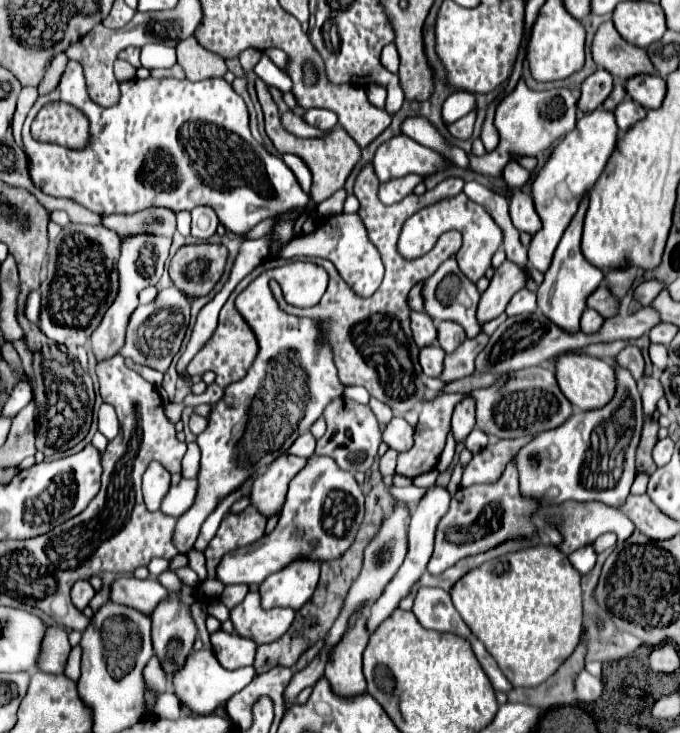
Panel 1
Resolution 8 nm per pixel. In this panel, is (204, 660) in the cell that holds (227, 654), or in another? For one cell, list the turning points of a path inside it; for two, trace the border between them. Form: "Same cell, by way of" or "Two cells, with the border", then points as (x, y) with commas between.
Two cells, with the border (212, 649), (214, 656), (216, 656), (218, 662), (226, 670), (237, 670), (246, 666), (253, 666)

